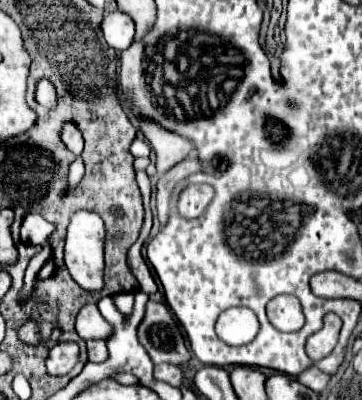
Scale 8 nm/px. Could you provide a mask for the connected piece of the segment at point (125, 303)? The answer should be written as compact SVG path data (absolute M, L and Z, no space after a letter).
M119 293L114 296L114 300L121 313L131 313L131 307L133 307L133 293Z

